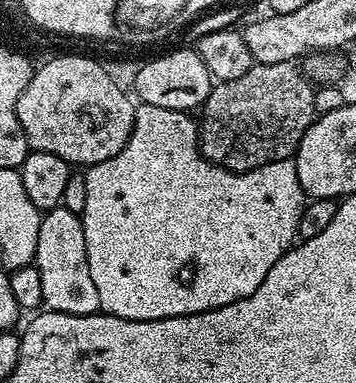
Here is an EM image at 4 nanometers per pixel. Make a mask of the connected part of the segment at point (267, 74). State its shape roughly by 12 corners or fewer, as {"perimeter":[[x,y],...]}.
{"perimeter":[[297,62],[217,82],[202,154],[237,174],[290,161],[319,110]]}

